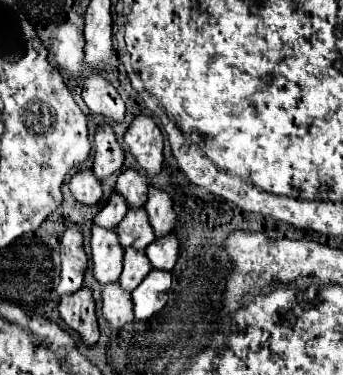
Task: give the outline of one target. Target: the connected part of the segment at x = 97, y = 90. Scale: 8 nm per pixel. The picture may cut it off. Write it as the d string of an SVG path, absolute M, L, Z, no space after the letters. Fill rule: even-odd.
M91 73L83 81L83 101L91 113L101 115L105 121L121 123L125 119L125 103L117 89L99 73Z

